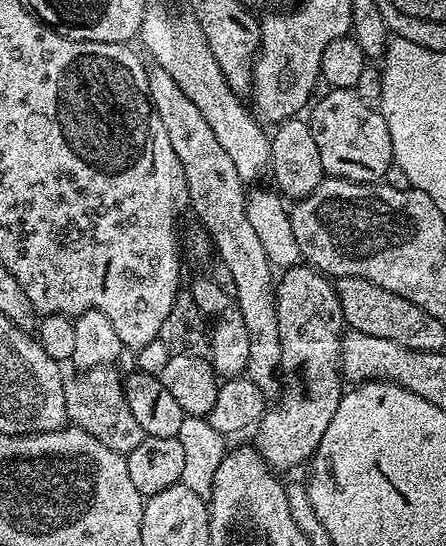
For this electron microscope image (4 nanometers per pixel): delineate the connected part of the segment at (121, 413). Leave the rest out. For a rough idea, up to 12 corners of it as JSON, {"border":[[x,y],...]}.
{"border":[[87,368],[65,382],[69,420],[128,454],[145,440],[122,373]]}

